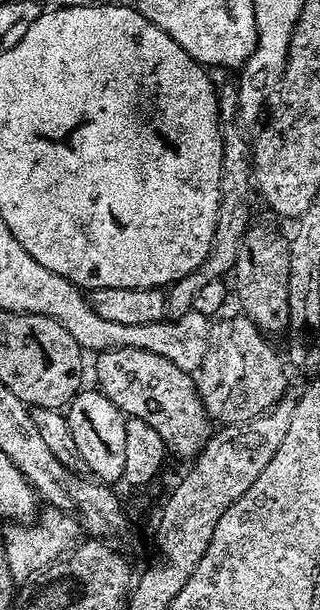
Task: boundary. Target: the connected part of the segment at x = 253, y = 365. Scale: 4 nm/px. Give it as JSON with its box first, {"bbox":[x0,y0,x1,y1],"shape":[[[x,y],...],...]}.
{"bbox":[196,315,288,427],"shape":[[[237,315],[221,317],[211,325],[207,353],[196,378],[198,395],[211,421],[227,427],[243,424],[274,407],[285,397],[288,384],[279,351],[277,354],[249,316]]]}

